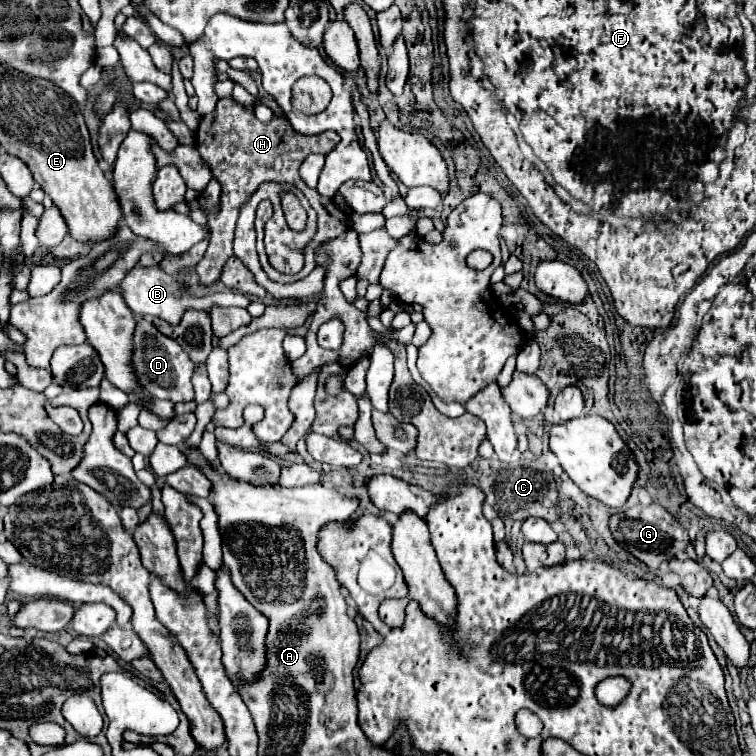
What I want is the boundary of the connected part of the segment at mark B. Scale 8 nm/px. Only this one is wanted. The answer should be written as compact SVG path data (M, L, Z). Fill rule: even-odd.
M136 266L132 272L126 274L126 280L122 280L122 296L128 304L128 308L136 314L136 316L156 316L156 318L162 318L166 320L168 324L176 326L182 318L182 314L190 308L194 310L206 310L210 311L212 306L220 307L242 307L247 308L250 304L250 300L242 293L238 292L220 292L206 297L197 298L190 296L184 286L170 274L166 274L162 268L154 266L154 268L142 268L142 266Z

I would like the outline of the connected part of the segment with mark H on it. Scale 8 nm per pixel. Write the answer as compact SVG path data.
M232 97L219 99L216 110L212 114L202 116L198 132L196 132L196 148L202 156L202 160L208 164L208 168L214 172L216 180L222 184L218 212L208 214L210 246L208 246L204 258L196 266L196 272L202 280L202 284L208 286L218 280L224 260L232 254L234 220L238 220L238 208L242 206L242 200L246 200L246 196L250 196L250 192L254 192L254 188L258 188L258 184L268 182L268 180L294 184L296 188L300 188L304 192L310 206L318 212L318 232L316 232L314 240L308 244L306 264L296 276L302 278L302 276L310 274L310 268L312 268L310 256L316 254L316 248L322 242L332 240L348 230L348 216L342 210L338 210L338 206L334 204L332 198L318 196L316 190L308 188L302 182L302 178L298 176L298 168L308 154L312 154L312 152L328 154L338 144L338 140L340 140L340 136L336 132L324 132L318 136L302 136L302 134L294 132L294 128L290 126L290 122L286 118L280 118L280 116L274 116L272 122L264 124L254 116L252 108L242 106Z

